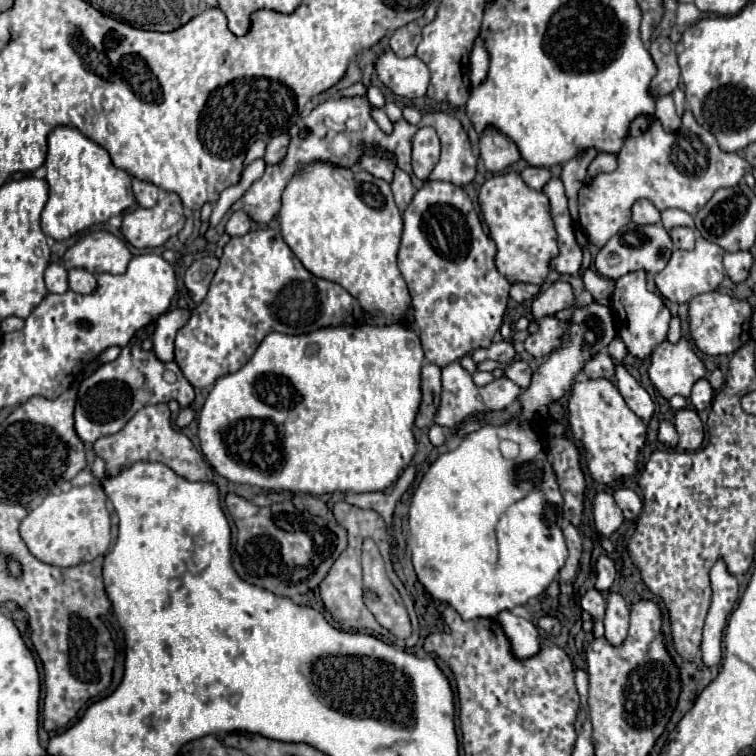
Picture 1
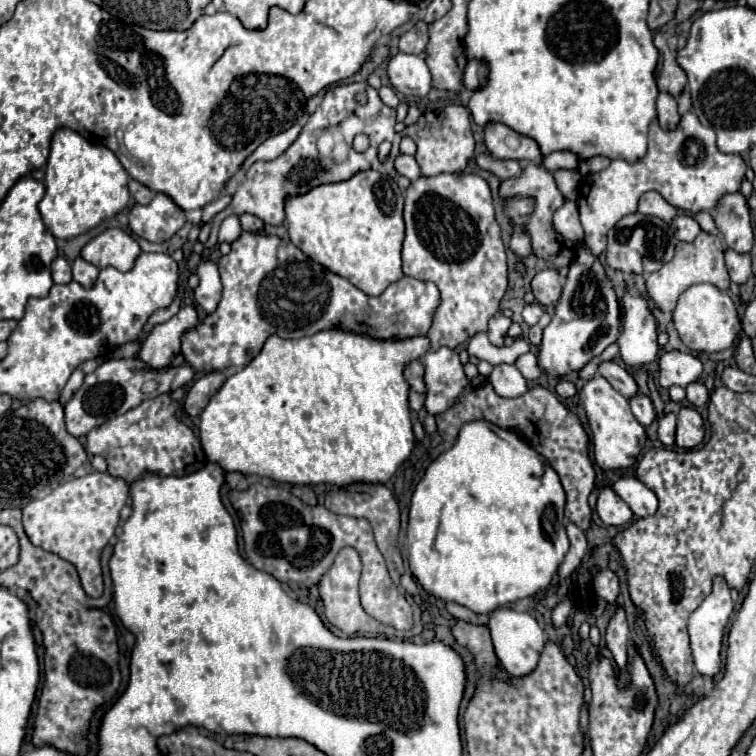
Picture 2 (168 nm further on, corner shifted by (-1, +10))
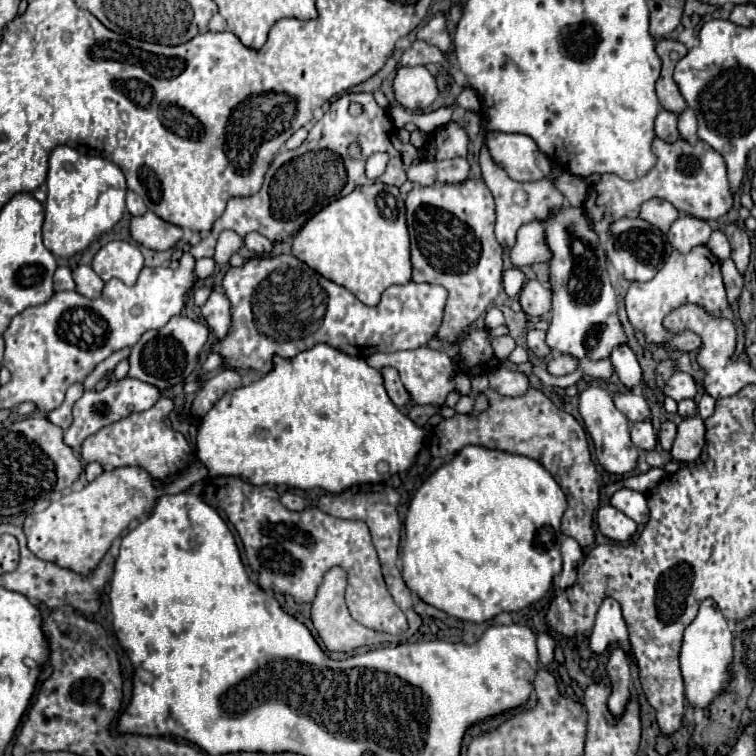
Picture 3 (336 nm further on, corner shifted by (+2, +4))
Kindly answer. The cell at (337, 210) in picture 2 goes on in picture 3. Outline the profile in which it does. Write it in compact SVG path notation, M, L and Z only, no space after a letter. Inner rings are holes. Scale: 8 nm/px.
M373 182L337 198L293 234L293 254L327 280L345 286L365 306L377 306L385 288L411 280L409 232L399 188Z

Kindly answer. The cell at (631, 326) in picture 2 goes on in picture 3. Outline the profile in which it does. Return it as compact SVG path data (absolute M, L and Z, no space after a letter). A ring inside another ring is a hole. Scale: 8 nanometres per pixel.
M619 344L611 354L611 362L613 362L617 376L621 378L621 382L627 388L635 388L641 384L643 368L637 360L637 354L633 352L633 348L629 344Z

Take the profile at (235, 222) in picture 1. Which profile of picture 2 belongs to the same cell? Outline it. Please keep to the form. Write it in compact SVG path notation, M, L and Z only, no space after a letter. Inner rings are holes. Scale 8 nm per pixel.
M242 214L240 216L240 222L242 222L242 228L246 232L262 232L264 230L264 222L256 216L250 216L250 214Z

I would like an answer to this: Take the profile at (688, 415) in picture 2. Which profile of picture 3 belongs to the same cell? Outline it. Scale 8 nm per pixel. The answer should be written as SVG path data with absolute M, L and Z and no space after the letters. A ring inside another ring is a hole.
M683 418L677 426L677 438L671 448L671 456L677 462L693 462L699 458L705 444L705 426L703 420L697 418Z

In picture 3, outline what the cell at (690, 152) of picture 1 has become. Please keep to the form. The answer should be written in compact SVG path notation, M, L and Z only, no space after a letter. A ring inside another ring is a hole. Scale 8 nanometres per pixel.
M655 138L653 154L657 156L657 164L647 176L627 182L615 174L603 174L601 180L593 186L591 194L583 202L583 210L589 218L589 226L597 232L599 238L605 236L609 226L619 218L637 218L639 206L651 198L663 198L679 212L699 220L715 220L733 208L733 192L729 188L725 160L707 142L697 140L697 144L689 144L685 138L675 142Z

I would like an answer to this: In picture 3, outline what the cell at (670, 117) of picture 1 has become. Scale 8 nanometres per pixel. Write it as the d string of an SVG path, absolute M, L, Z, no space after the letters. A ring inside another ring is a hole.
M661 110L655 118L655 134L665 142L675 142L679 138L677 132L677 114L669 110Z

